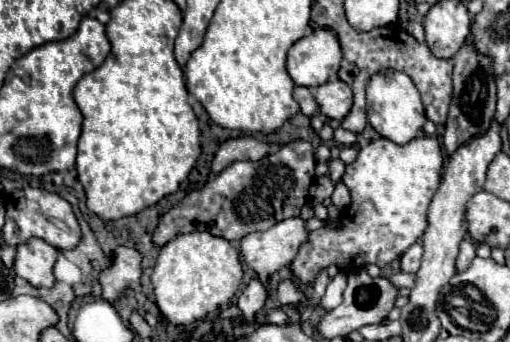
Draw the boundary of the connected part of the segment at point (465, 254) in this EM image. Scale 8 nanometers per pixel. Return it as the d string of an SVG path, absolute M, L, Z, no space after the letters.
M464 239L464 241L460 243L460 255L458 255L458 261L456 261L456 269L458 269L458 271L466 269L474 257L476 257L476 245L474 245L472 241Z

